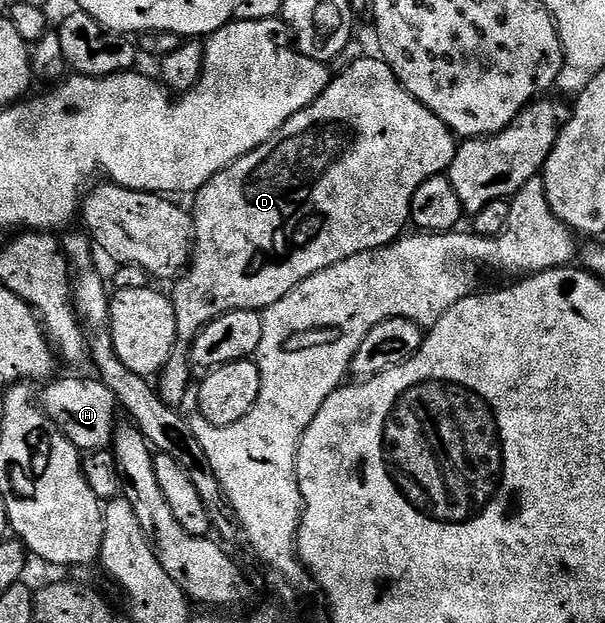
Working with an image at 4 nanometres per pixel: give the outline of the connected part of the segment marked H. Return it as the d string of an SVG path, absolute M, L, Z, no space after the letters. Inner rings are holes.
M96 376L61 377L50 380L49 385L39 393L42 411L53 420L71 439L71 443L82 451L105 451L113 444L113 431L118 424L119 406L115 395ZM89 449L89 450L88 450Z

